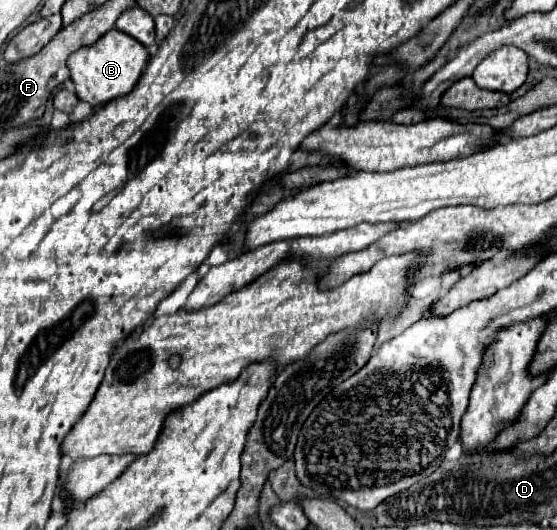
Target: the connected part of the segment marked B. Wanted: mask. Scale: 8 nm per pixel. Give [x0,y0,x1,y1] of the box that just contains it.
[68,28,150,108]

